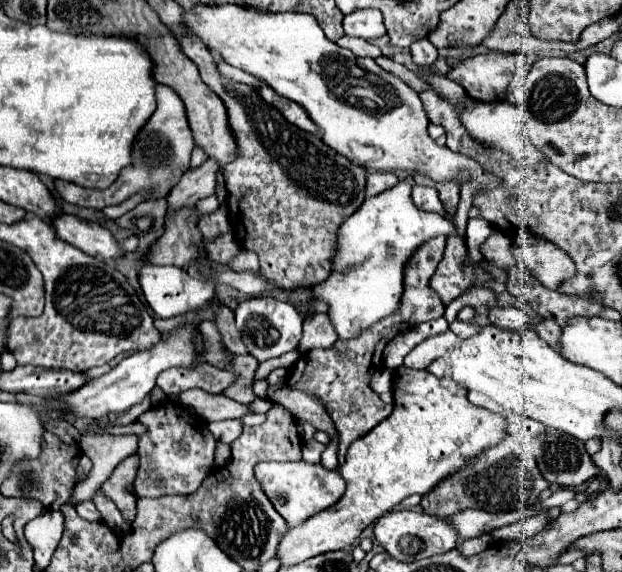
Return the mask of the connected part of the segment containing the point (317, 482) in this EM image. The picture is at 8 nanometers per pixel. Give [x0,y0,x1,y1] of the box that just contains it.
[255,462,345,526]

